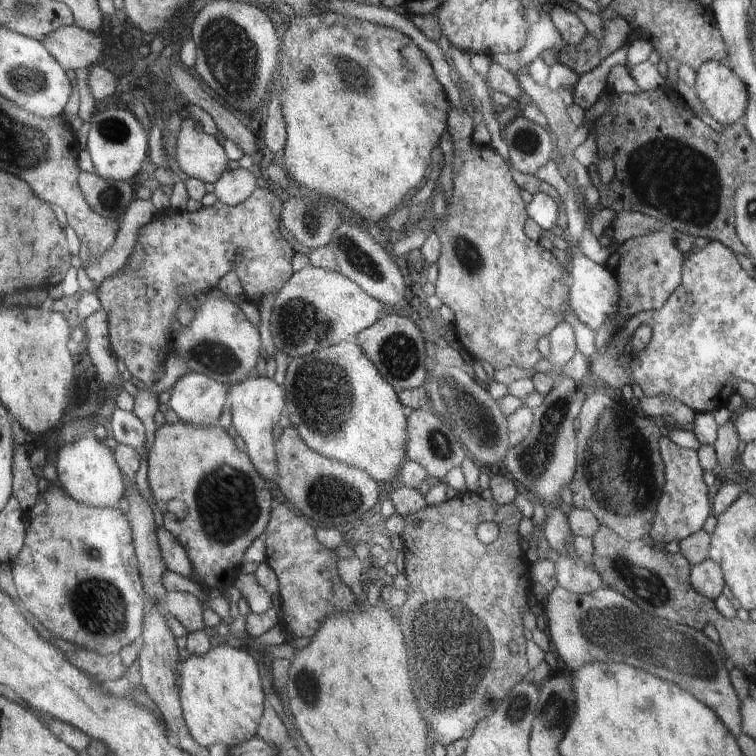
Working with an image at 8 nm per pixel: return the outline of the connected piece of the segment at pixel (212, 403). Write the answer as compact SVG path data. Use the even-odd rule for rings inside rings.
M204 373L186 374L171 390L168 405L180 420L198 427L216 427L226 398L226 385Z

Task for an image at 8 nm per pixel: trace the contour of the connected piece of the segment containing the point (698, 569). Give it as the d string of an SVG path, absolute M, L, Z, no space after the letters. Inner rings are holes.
M710 558L704 559L701 563L692 566L692 585L706 595L709 599L720 597L724 588L724 577L722 576L721 565Z

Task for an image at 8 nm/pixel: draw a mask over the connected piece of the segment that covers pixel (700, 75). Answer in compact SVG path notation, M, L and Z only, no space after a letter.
M706 61L696 71L695 91L706 112L720 122L735 126L744 119L748 91L732 68L720 61Z

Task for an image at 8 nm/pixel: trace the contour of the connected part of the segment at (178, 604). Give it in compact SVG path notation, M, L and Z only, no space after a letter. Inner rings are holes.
M170 591L167 594L167 610L172 612L178 620L187 628L189 633L203 631L207 624L205 621L205 610L202 608L202 602L198 596L194 596L187 591Z

